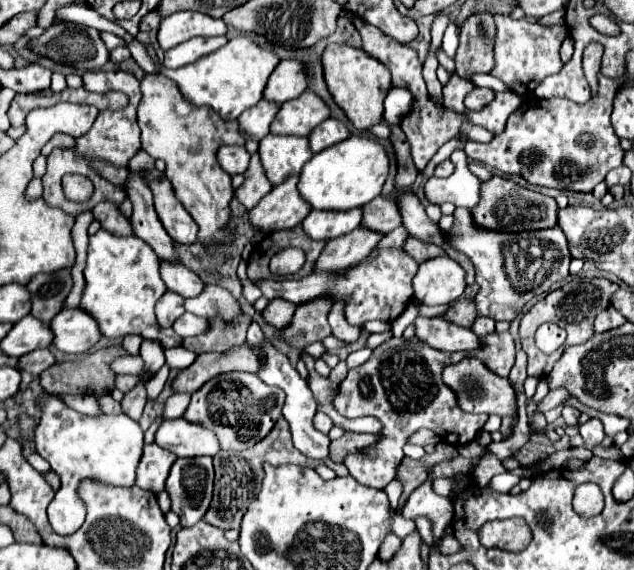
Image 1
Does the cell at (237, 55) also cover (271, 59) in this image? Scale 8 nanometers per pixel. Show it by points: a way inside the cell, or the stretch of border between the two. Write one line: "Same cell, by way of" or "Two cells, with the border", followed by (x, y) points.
Same cell, by way of (254, 65)

